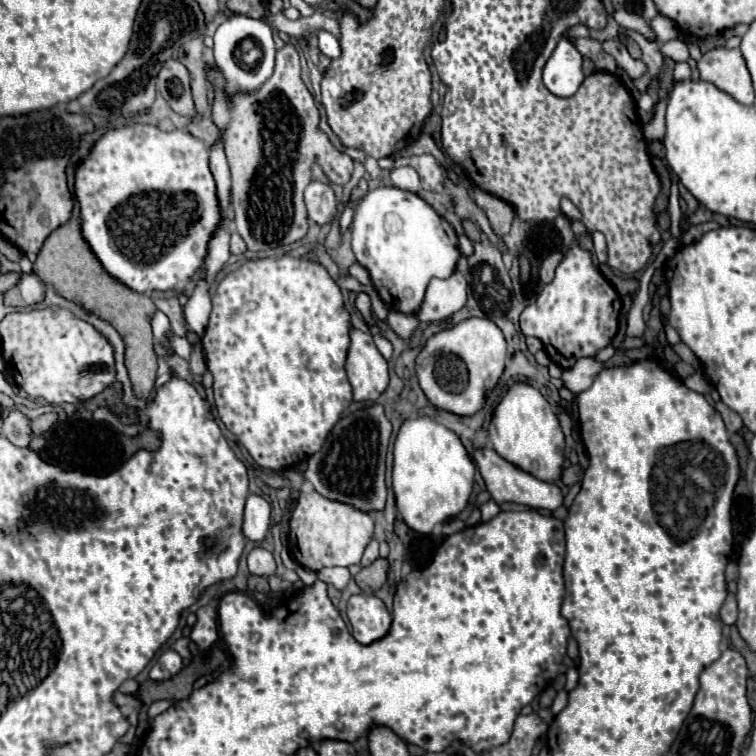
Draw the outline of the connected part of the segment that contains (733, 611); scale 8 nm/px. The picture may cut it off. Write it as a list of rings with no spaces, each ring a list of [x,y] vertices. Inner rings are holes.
[[[732,593],[726,597],[726,603],[724,603],[724,607],[722,607],[720,615],[722,615],[722,621],[724,621],[724,625],[726,625],[726,627],[730,627],[730,625],[734,625],[734,623],[736,623],[738,607],[736,607],[736,597],[734,597]]]

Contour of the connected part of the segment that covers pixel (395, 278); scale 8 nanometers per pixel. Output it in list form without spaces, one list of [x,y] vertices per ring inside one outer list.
[[[392,185],[376,187],[358,203],[352,223],[352,251],[370,273],[372,285],[390,311],[418,313],[432,277],[450,277],[460,259],[454,227],[422,197]]]

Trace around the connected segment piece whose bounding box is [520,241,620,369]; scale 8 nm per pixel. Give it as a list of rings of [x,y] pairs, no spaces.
[[[578,241],[572,243],[572,247],[564,253],[562,261],[558,263],[554,271],[554,279],[544,285],[540,295],[532,305],[528,305],[520,315],[520,331],[528,337],[538,337],[544,345],[544,351],[548,357],[562,369],[572,367],[580,357],[594,357],[600,349],[608,347],[618,331],[618,315],[620,315],[620,303],[616,289],[606,281],[606,277],[600,273],[598,265],[594,263],[594,257],[590,251],[582,249]]]

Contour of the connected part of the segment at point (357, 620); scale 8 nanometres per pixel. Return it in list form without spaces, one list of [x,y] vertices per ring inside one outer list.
[[[352,595],[348,599],[348,619],[352,623],[352,635],[360,643],[372,643],[384,637],[392,623],[386,605],[376,595]]]

